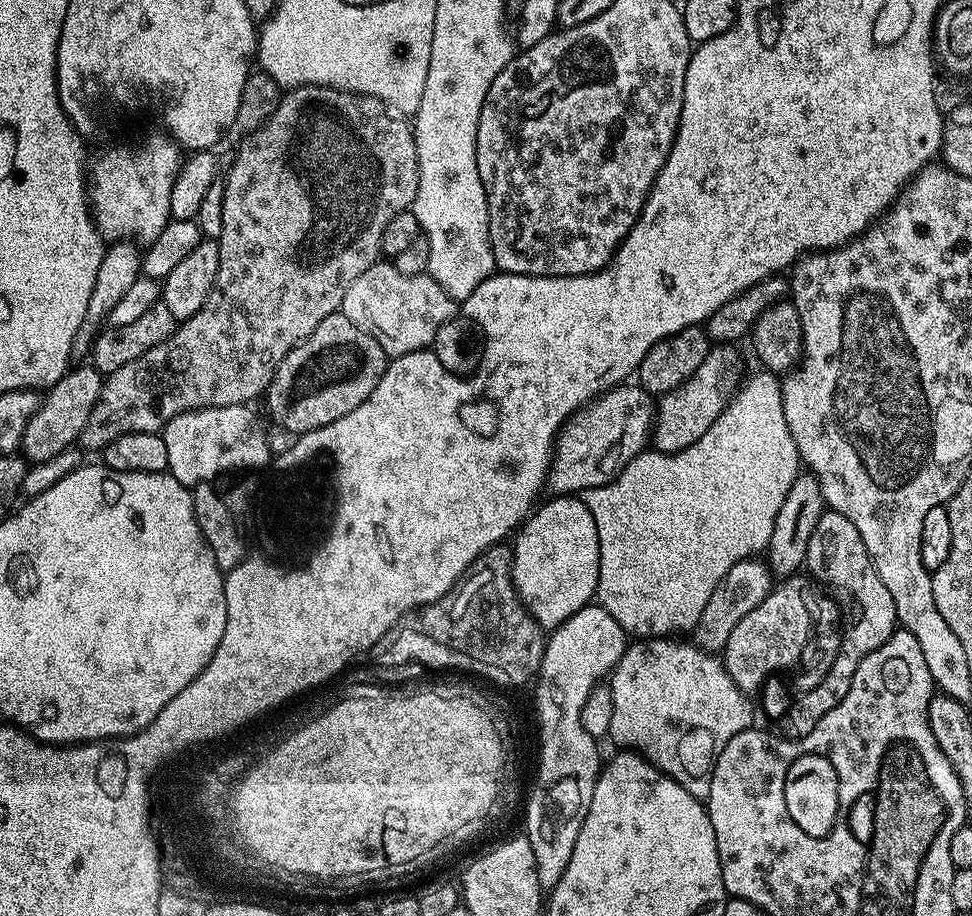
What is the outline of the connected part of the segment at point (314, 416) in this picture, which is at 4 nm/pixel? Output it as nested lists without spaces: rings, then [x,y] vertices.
[[[343,311],[330,314],[330,318],[322,318],[322,322],[318,322],[318,330],[314,330],[314,334],[294,346],[286,358],[282,358],[266,393],[268,412],[274,423],[281,424],[291,434],[313,432],[322,426],[330,426],[330,422],[338,422],[338,418],[350,414],[350,410],[362,406],[362,402],[370,398],[389,363],[388,353],[378,346],[378,342],[374,342],[374,338],[370,338],[370,334],[366,334],[366,330],[358,330],[358,326],[354,326]]]

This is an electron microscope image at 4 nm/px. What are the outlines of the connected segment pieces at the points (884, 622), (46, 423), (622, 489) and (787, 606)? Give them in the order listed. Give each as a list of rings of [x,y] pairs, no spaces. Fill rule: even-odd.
[[[825,510],[822,518],[818,518],[818,526],[814,526],[814,534],[810,534],[810,546],[804,559],[807,571],[831,595],[835,603],[844,611],[844,637],[840,640],[840,653],[832,660],[832,669],[817,682],[813,688],[808,688],[800,697],[791,701],[791,707],[786,715],[788,725],[782,729],[788,738],[799,738],[810,734],[842,698],[850,690],[850,682],[854,682],[854,670],[882,642],[886,642],[897,632],[898,621],[894,610],[894,598],[890,598],[890,590],[878,578],[878,570],[874,570],[874,562],[868,557],[866,542],[862,542],[862,534],[850,522],[850,518],[842,518],[842,514]]]
[[[88,362],[81,364],[84,364],[81,368],[73,367],[43,393],[34,418],[26,422],[19,451],[32,464],[41,464],[54,458],[54,454],[62,454],[62,450],[73,447],[80,439],[82,426],[86,426],[86,418],[90,418],[90,410],[94,410],[94,402],[98,402],[98,394],[104,385],[98,369]]]
[[[760,370],[760,373],[752,377],[739,392],[740,389],[731,397],[718,422],[714,422],[714,426],[710,426],[710,430],[706,430],[706,434],[702,434],[702,438],[694,442],[694,446],[686,446],[686,450],[677,452],[642,451],[606,486],[588,488],[582,493],[584,505],[590,510],[590,514],[594,514],[594,526],[598,526],[600,565],[599,586],[595,595],[597,603],[612,614],[631,635],[638,634],[634,636],[640,638],[664,638],[679,635],[678,632],[693,631],[710,600],[710,595],[721,584],[730,567],[763,553],[770,542],[770,534],[774,534],[774,518],[778,518],[778,510],[782,510],[782,502],[786,502],[786,494],[794,478],[802,471],[802,461],[790,426],[786,424],[786,410],[782,406],[784,393],[777,373]]]
[[[793,574],[781,579],[766,597],[734,630],[722,649],[722,661],[738,690],[745,694],[759,693],[764,681],[779,668],[788,668],[804,656],[812,640],[819,638],[822,630],[817,626],[818,616],[810,606],[833,605],[833,597],[811,575]]]

